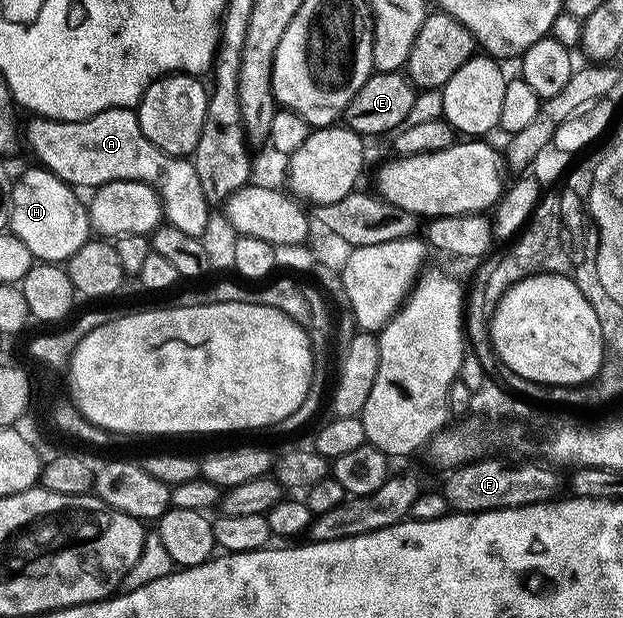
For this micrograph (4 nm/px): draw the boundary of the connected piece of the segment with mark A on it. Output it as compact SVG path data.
M110 108L88 120L48 120L46 118L31 118L25 126L25 140L31 143L40 165L59 176L63 181L80 189L94 190L114 180L136 180L148 184L159 195L163 204L163 215L166 223L177 226L185 234L206 237L207 227L211 224L213 206L205 198L205 190L201 190L201 178L197 178L197 170L190 159L181 156L165 154L145 134L139 125L139 117L129 108Z

